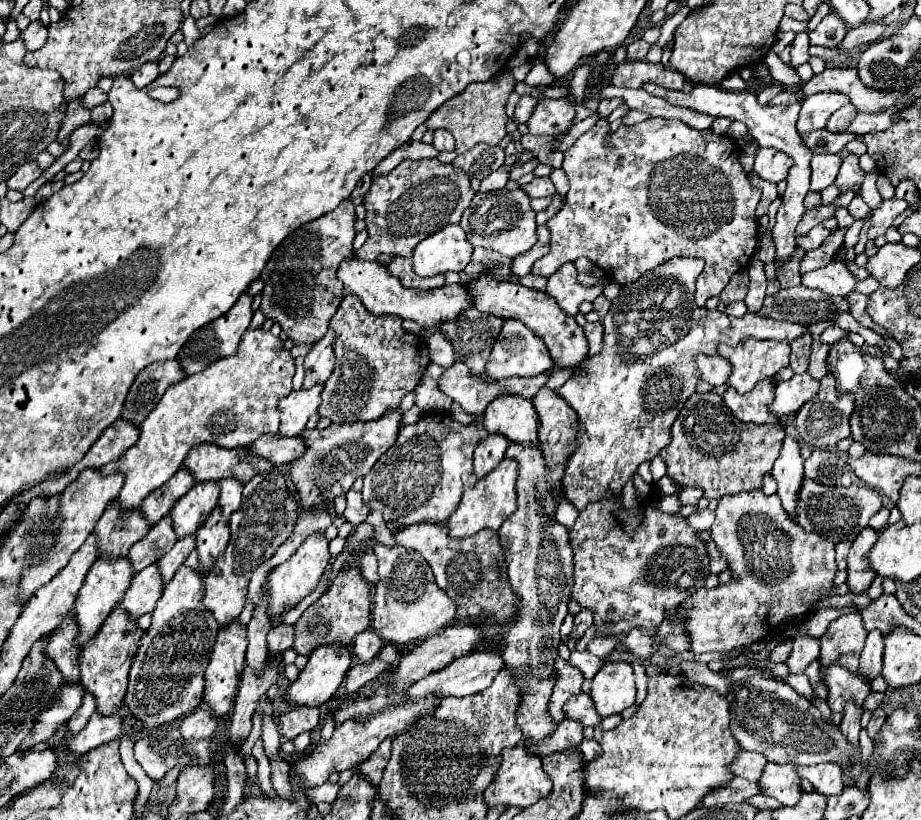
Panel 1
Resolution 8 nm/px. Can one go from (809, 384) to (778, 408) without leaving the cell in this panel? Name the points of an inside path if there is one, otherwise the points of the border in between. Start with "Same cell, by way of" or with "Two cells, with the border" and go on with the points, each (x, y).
Same cell, by way of (795, 393)

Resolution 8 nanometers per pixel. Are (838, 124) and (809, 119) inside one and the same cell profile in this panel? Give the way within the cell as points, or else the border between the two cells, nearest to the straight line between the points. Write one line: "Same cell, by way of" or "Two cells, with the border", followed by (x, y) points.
Two cells, with the border (826, 129), (830, 116), (833, 116), (840, 108), (842, 108), (842, 106), (847, 106), (851, 103)

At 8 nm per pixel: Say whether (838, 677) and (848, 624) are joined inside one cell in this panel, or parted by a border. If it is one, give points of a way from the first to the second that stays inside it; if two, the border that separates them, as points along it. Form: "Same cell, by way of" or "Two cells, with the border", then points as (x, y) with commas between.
Two cells, with the border (824, 678), (825, 671), (832, 664), (840, 665), (842, 668), (846, 668), (848, 672), (859, 675)

